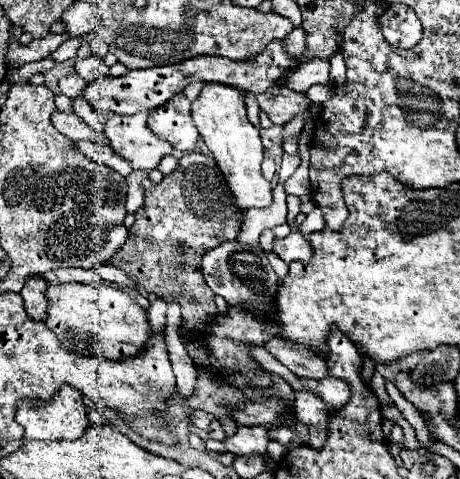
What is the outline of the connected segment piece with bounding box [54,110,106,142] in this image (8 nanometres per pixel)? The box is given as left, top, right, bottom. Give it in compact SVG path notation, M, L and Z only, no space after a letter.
M54 112L54 126L58 132L68 136L70 140L94 140L94 142L106 142L104 134L94 132L82 118L78 118L74 112Z

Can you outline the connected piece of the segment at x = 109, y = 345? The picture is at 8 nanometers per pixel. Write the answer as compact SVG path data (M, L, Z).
M48 284L46 288L46 298L48 298L48 318L46 326L56 332L58 340L76 354L88 354L96 358L106 358L106 360L124 360L142 350L150 336L150 324L146 312L122 290L106 284Z

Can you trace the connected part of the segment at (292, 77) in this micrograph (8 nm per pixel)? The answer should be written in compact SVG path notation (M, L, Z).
M320 58L298 62L298 66L288 74L286 86L294 92L306 92L312 84L326 84L328 70L330 70L330 64Z

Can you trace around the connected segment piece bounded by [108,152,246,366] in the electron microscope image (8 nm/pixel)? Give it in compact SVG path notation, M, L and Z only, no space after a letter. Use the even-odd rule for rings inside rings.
M196 152L184 154L180 158L180 166L172 174L164 176L162 182L154 190L146 190L144 206L134 212L136 222L130 228L130 236L128 236L126 244L108 262L112 266L128 272L136 280L138 292L144 298L148 298L150 302L154 302L158 298L158 300L164 300L166 304L180 304L182 322L184 322L182 334L188 334L188 336L184 336L182 344L184 344L188 356L200 366L210 364L206 346L202 344L202 334L206 334L210 320L216 320L220 314L214 304L214 292L210 292L210 288L206 288L206 282L202 280L202 270L200 270L202 256L210 248L216 248L222 242L236 240L244 212L246 210L242 210L234 204L234 194L230 192L230 186L226 184L226 178L222 176L222 172L218 172L218 164L214 164L214 158L196 154Z

